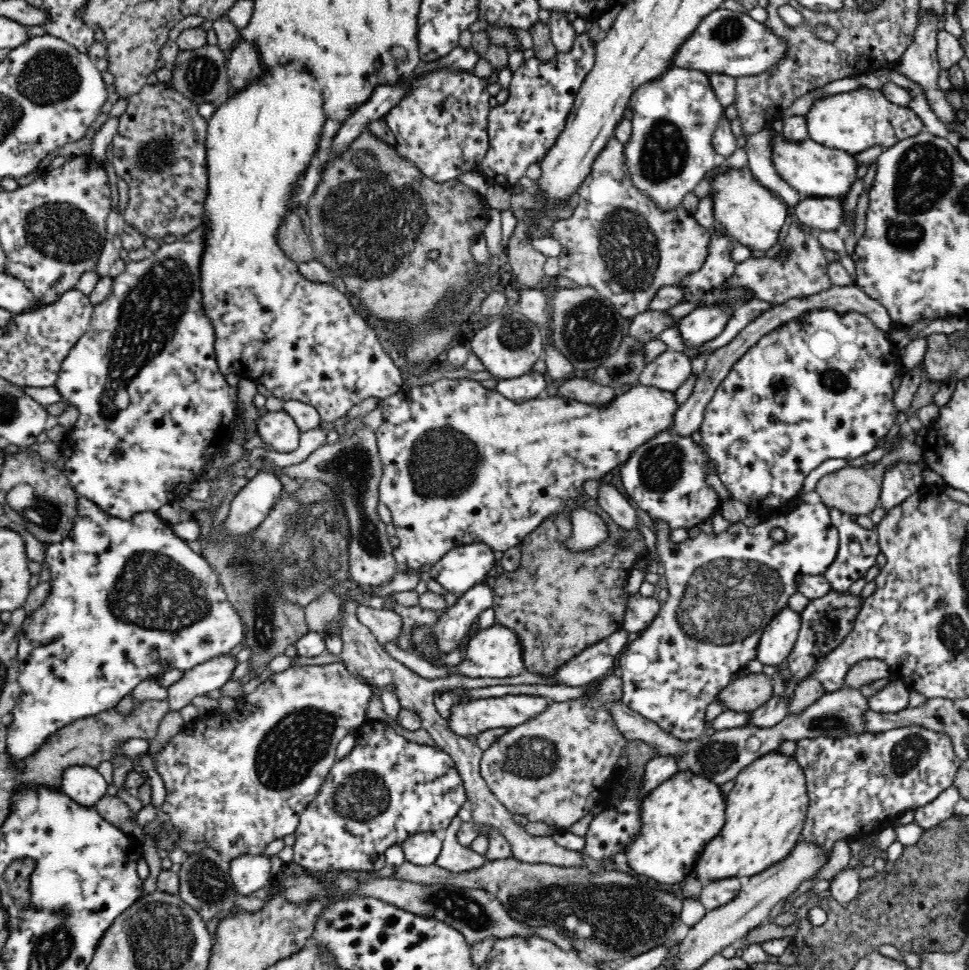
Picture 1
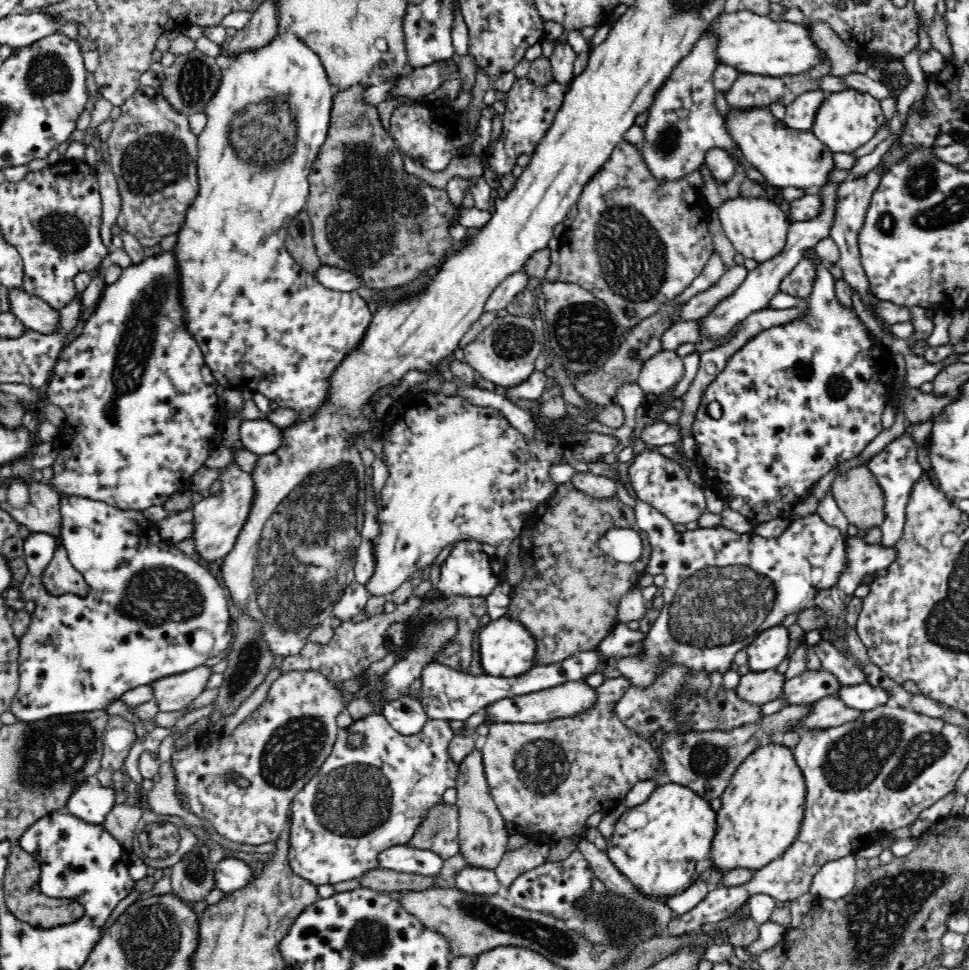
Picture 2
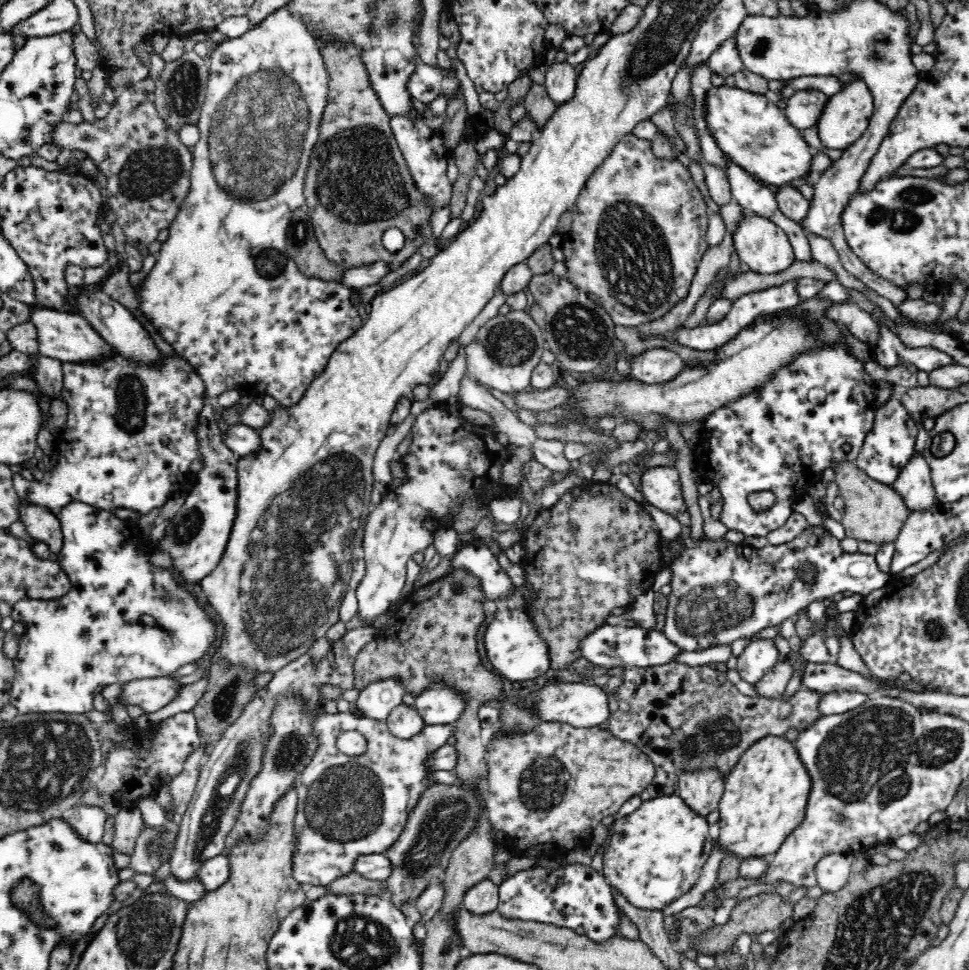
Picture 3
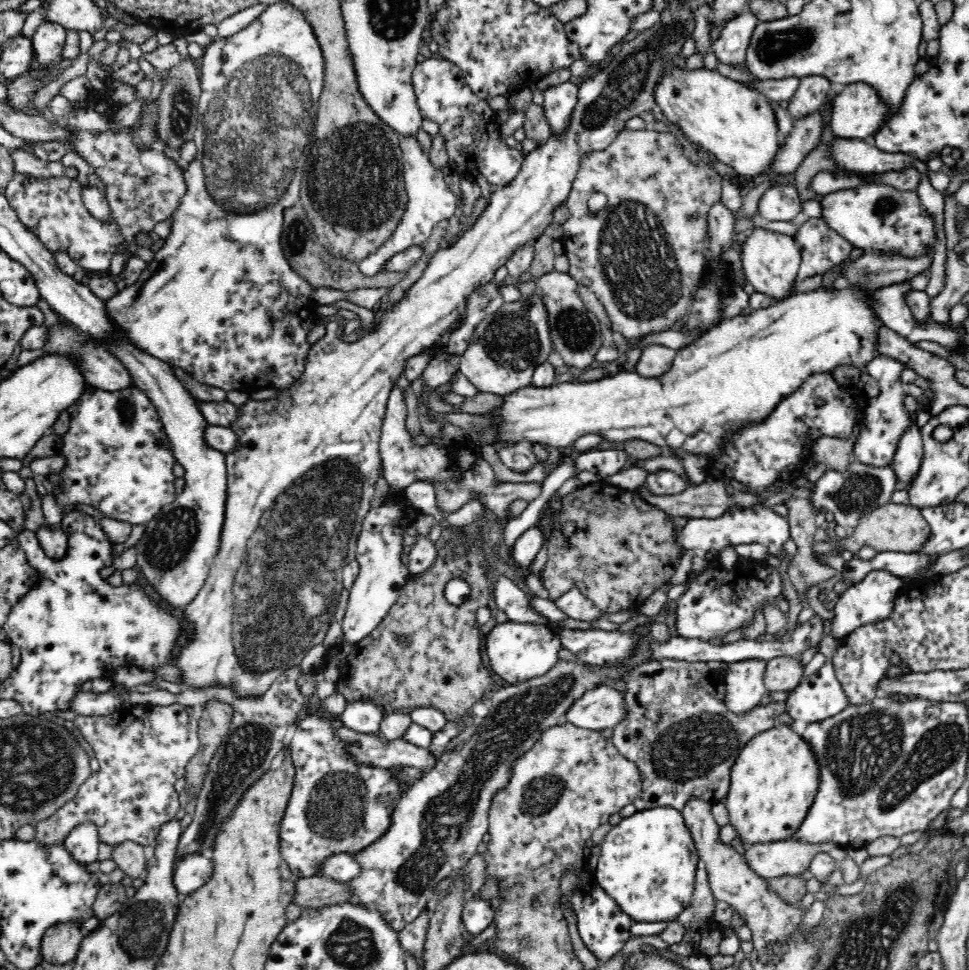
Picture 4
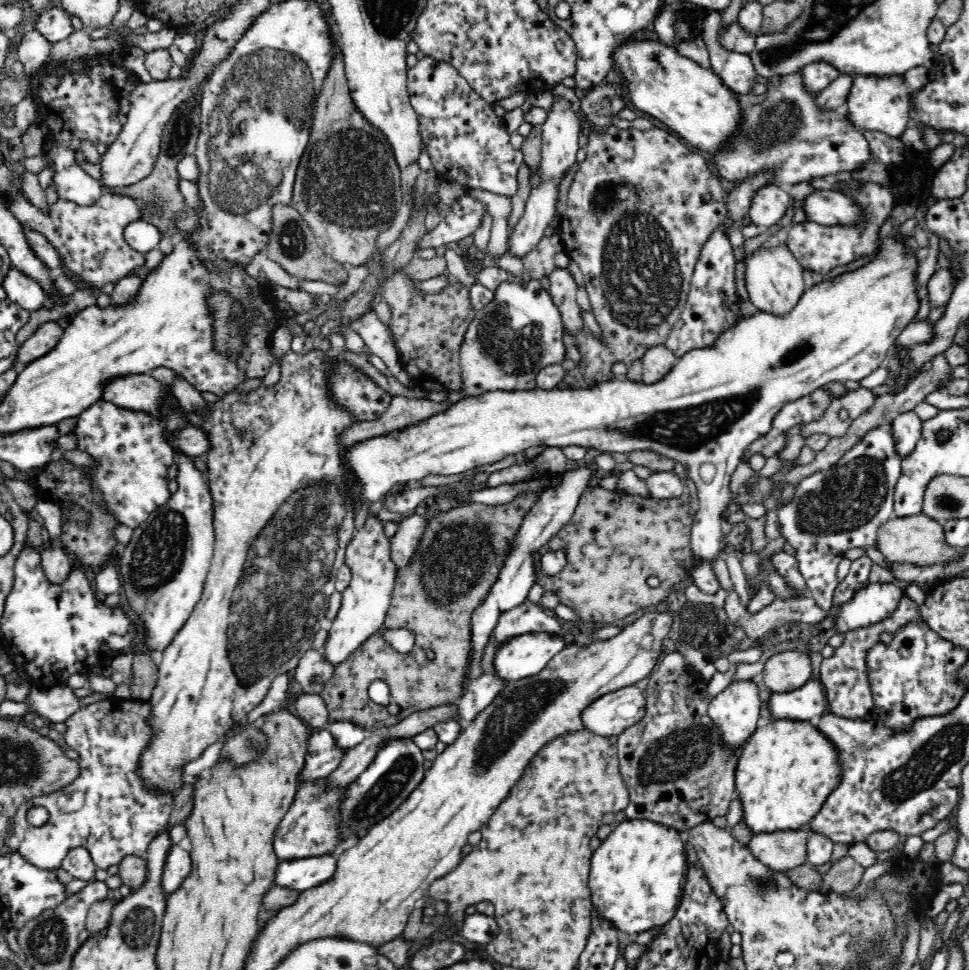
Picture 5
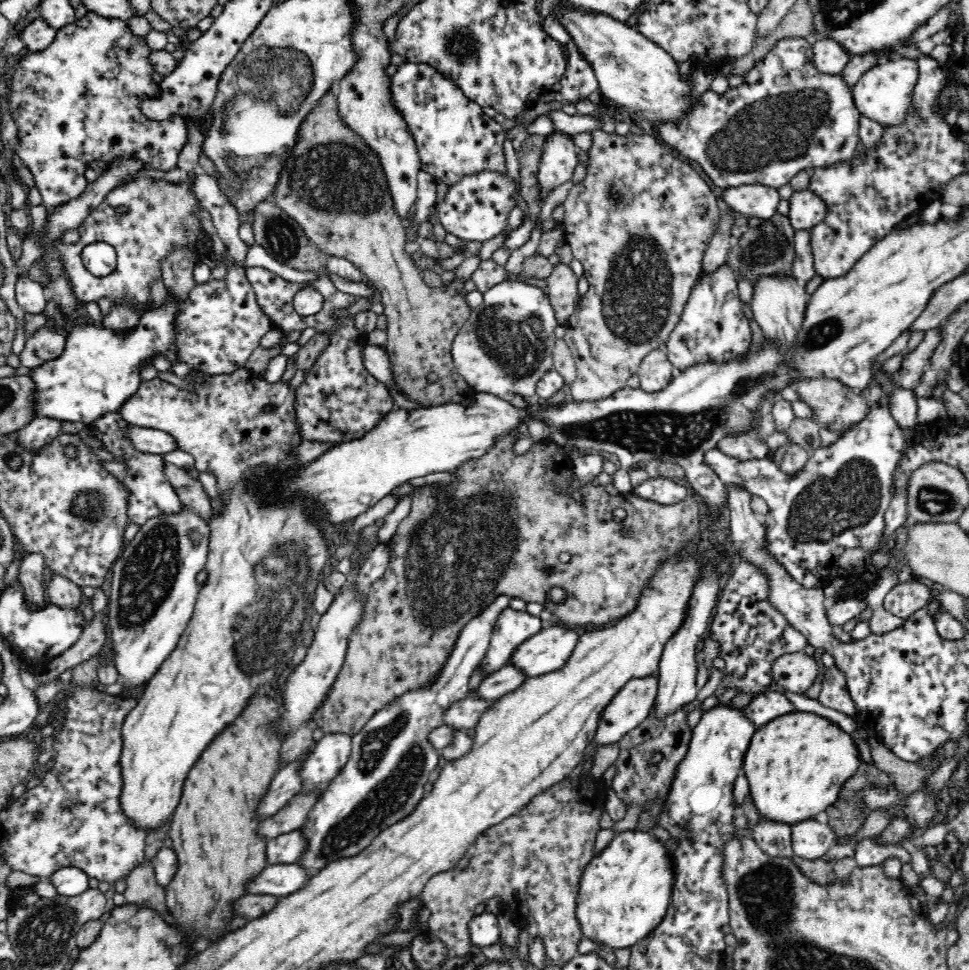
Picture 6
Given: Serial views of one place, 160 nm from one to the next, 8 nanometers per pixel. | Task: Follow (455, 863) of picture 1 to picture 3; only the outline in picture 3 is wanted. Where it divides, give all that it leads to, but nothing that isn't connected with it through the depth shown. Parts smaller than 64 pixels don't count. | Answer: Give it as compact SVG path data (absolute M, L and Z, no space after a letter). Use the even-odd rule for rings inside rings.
M486 878L466 891L463 907L472 915L482 916L497 910L499 885Z

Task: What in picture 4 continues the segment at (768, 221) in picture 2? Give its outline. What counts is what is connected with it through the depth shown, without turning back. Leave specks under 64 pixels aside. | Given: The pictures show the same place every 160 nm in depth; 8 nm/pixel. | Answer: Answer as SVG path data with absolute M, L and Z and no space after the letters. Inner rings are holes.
M755 227L753 230L748 231L747 235L748 237L741 246L742 250L740 253L747 282L753 286L754 292L770 297L771 300L775 300L775 304L786 300L786 297L796 292L795 280L797 279L799 266L801 265L800 249L798 249L796 241L794 241L792 236L765 230L762 227Z

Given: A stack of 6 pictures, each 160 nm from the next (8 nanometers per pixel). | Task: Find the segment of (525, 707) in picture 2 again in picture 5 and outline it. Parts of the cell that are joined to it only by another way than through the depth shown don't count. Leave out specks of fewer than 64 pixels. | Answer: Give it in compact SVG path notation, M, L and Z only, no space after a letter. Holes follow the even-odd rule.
M630 685L601 696L582 712L585 728L595 735L610 737L622 734L645 715L645 690Z

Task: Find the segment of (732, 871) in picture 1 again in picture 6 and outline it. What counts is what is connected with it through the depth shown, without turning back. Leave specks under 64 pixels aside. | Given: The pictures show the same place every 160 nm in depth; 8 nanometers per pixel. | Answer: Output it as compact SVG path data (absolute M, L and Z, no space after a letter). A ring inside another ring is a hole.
M794 710L755 729L742 769L761 816L792 825L824 812L836 800L846 780L858 772L861 761L851 734L842 732L826 717Z

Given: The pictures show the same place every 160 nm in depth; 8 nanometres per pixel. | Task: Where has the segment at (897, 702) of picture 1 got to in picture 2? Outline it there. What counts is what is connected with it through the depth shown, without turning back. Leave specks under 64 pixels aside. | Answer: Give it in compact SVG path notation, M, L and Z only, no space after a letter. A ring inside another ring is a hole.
M866 682L854 684L854 686L847 684L840 686L837 690L837 697L846 707L857 711L872 710L872 708L891 702L884 689L872 687Z

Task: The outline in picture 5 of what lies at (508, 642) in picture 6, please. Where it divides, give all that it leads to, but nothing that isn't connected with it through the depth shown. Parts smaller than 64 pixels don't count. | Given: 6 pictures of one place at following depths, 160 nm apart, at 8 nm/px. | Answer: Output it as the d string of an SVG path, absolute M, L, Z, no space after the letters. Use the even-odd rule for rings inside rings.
M524 602L507 610L499 618L493 632L494 646L498 652L500 646L504 646L508 640L531 632L564 634L555 616L547 616L540 604Z

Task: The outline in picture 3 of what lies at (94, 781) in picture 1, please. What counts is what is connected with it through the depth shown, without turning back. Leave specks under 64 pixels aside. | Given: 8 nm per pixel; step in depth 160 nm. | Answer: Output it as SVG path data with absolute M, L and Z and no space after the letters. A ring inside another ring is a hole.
M79 803L66 814L68 825L78 837L90 843L100 843L104 836L106 814L98 806L84 806Z

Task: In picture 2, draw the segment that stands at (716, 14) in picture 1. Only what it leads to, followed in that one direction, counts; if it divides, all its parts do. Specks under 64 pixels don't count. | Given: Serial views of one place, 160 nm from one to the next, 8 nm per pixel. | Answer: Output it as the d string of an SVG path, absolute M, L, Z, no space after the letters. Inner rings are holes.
M742 8L733 13L721 13L714 22L714 33L718 37L718 61L734 67L739 73L749 75L794 76L810 72L824 64L828 55L818 48L812 37L812 30L806 24L776 21L768 15L760 16Z

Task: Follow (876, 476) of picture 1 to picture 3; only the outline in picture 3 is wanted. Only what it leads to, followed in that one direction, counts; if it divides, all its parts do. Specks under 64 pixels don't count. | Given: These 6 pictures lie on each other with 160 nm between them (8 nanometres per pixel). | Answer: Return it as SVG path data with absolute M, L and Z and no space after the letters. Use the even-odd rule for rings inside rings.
M834 461L830 468L839 487L839 499L843 498L846 512L841 524L845 528L846 538L859 542L872 542L879 548L886 544L896 544L902 527L906 524L911 510L906 507L904 499L891 486L870 478L860 470L853 461Z

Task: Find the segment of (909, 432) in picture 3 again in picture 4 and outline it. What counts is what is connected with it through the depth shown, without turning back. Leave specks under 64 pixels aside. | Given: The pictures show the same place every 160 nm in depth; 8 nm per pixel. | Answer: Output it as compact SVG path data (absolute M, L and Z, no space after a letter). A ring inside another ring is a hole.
M884 355L874 357L866 366L868 374L873 376L879 384L879 394L869 399L865 412L859 419L857 440L852 455L865 465L891 466L894 452L896 452L896 444L914 419L904 409L904 396L908 392L900 383L900 372L905 368L900 361Z

